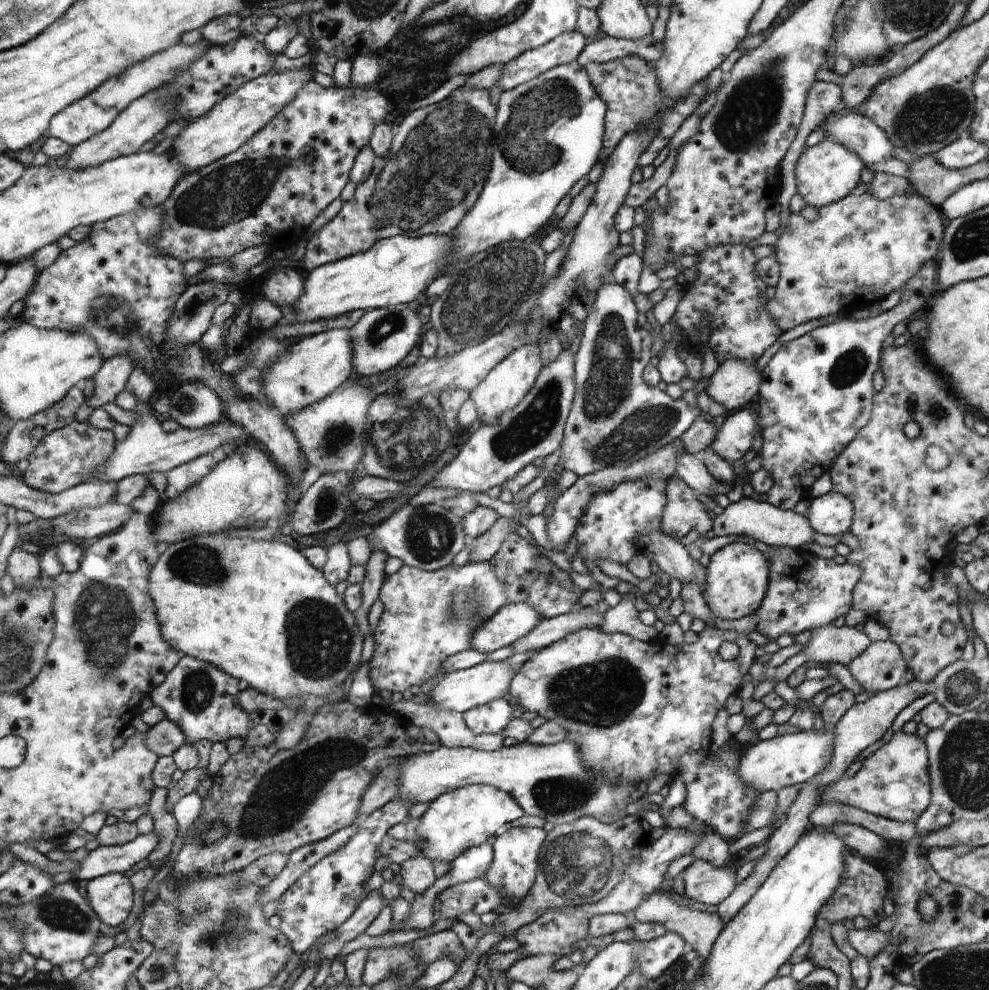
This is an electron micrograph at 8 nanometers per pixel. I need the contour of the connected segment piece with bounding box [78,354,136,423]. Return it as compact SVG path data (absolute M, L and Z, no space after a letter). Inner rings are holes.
M122 354L122 356L107 360L102 370L94 376L96 392L94 396L87 396L86 405L84 410L80 410L78 420L88 423L88 418L94 410L116 403L120 394L128 388L134 368L136 364L130 354Z

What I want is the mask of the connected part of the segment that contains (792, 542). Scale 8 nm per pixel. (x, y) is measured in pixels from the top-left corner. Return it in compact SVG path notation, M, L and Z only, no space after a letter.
M736 495L725 509L713 511L713 530L715 536L744 534L768 546L788 546L799 550L805 550L807 544L814 542L815 533L805 516L772 506L767 500L756 501L741 495Z

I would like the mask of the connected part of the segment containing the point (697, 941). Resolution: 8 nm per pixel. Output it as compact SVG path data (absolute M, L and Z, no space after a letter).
M660 889L648 894L648 898L642 898L642 902L638 904L638 908L635 908L634 912L638 922L659 923L664 925L666 931L678 934L682 940L689 944L690 949L698 952L697 962L695 962L697 967L706 964L706 960L708 960L708 956L712 952L712 946L714 946L716 938L720 936L720 932L725 926L722 918L717 913L710 914L706 911L688 908L686 905L678 905L668 896L668 893L660 893Z

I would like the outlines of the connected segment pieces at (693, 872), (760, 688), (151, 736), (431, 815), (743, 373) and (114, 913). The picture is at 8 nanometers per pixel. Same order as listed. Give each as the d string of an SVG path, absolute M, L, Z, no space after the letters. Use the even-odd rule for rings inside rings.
M696 859L682 874L684 896L690 902L716 906L737 887L736 872L730 866L718 867L702 859Z
M830 624L828 628L818 628L818 630L811 630L813 634L812 642L808 647L805 647L804 650L798 654L793 655L787 659L782 665L774 668L771 673L772 677L762 684L758 684L754 688L752 698L756 701L760 701L761 698L764 698L768 692L772 690L772 684L778 681L787 680L790 674L795 671L797 668L802 666L804 663L810 662L810 660L815 660L816 662L822 662L822 664L828 663L840 663L843 665L848 665L853 662L857 656L860 656L868 646L870 646L870 638L864 633L864 631L857 630L856 627L836 627L833 624Z
M166 719L148 730L145 742L156 754L164 757L174 756L189 740L176 722Z
M472 785L446 792L429 804L420 818L412 842L420 848L422 856L432 862L451 863L469 848L480 846L492 836L496 837L500 826L512 824L524 814L524 809L504 790L484 785Z
M726 360L719 364L704 388L715 402L732 412L746 406L756 396L760 384L760 372L755 364L743 360Z
M107 874L91 880L87 888L93 907L106 924L120 927L133 915L137 893L130 877Z

